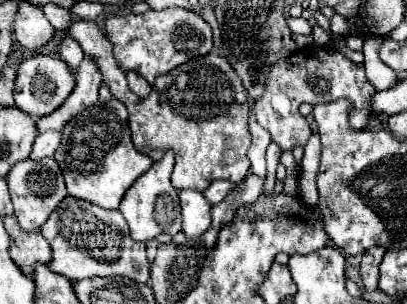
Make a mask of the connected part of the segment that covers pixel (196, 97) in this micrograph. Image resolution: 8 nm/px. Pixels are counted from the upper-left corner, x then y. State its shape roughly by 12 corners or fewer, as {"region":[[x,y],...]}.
{"region":[[94,21],[68,33],[126,105],[134,147],[172,185],[240,183],[252,105],[212,51],[138,99]]}

